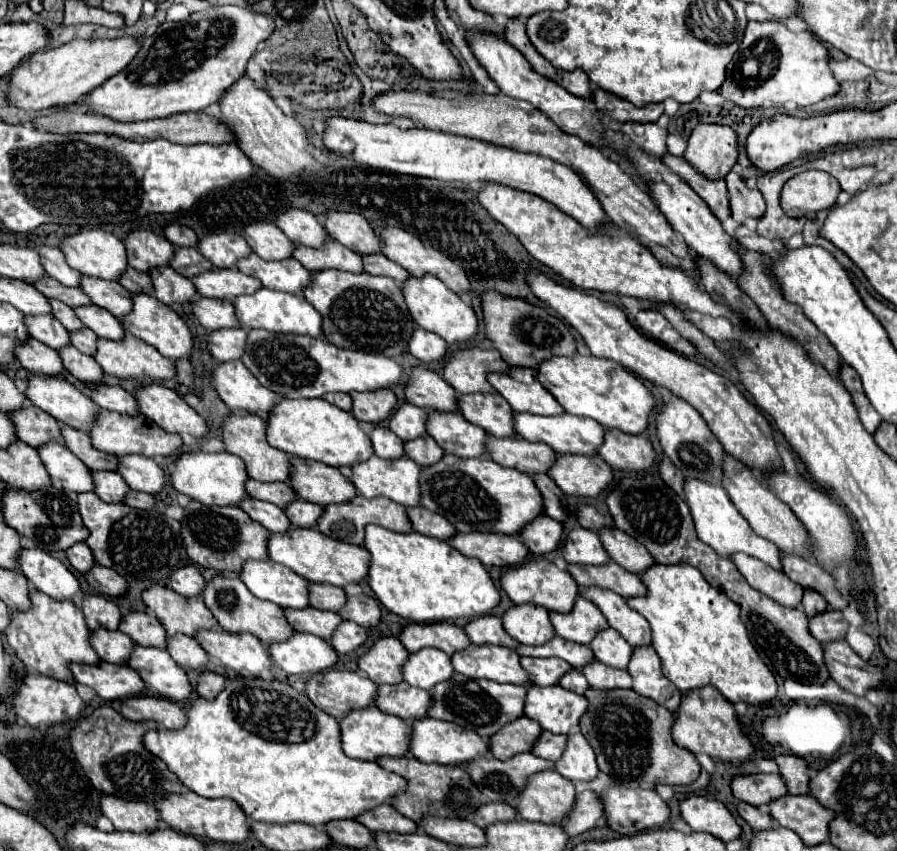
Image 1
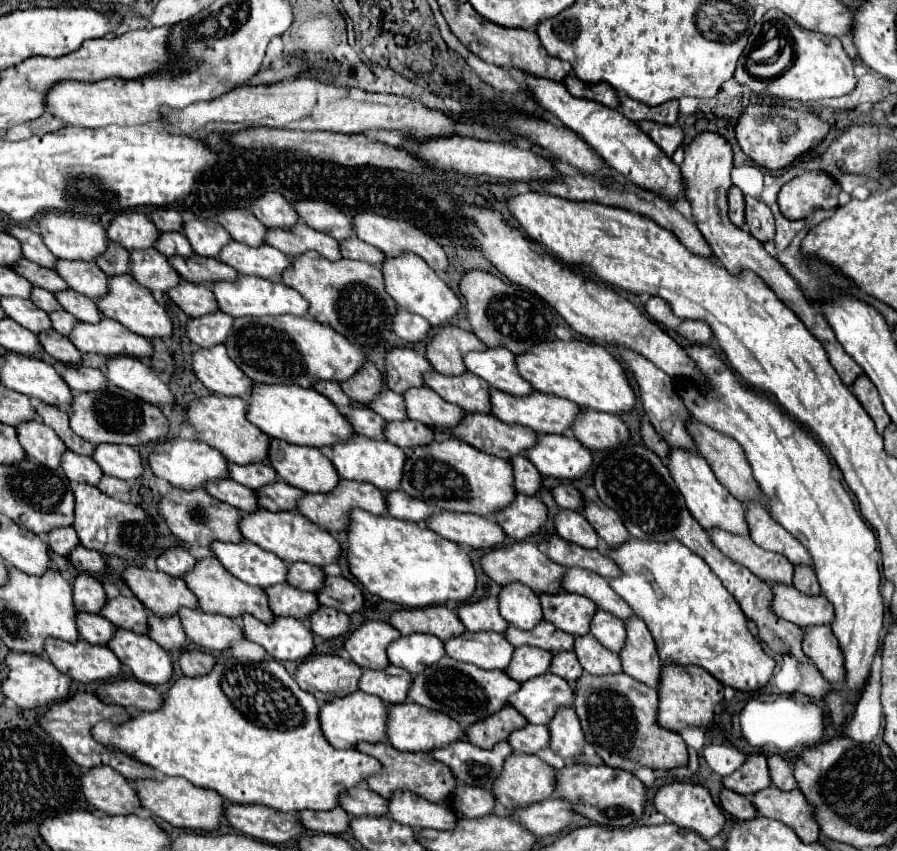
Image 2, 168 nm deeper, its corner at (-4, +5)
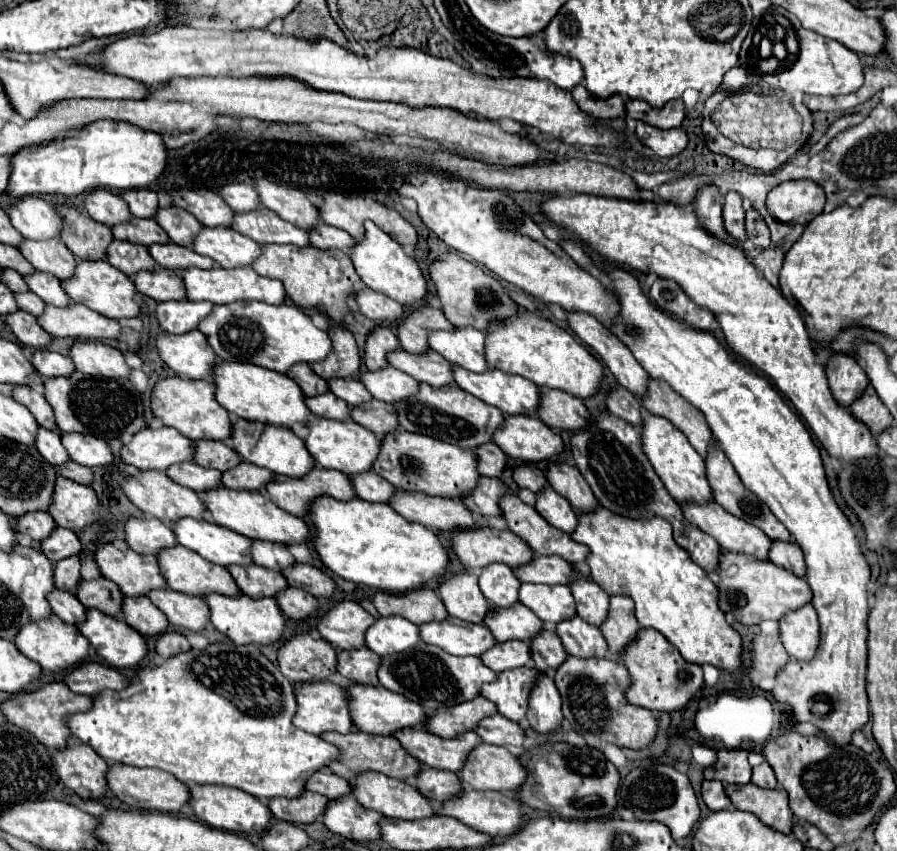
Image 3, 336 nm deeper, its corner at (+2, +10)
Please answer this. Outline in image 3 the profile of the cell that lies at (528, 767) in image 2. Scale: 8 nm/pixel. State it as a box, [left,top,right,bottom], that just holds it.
[459,744,527,792]

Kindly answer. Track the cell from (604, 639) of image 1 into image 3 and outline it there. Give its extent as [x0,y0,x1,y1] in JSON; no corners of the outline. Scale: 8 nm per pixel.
[571,578,609,628]

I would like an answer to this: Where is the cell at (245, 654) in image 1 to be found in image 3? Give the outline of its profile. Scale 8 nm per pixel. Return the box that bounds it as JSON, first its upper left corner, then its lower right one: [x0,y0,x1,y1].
[149,590,209,632]

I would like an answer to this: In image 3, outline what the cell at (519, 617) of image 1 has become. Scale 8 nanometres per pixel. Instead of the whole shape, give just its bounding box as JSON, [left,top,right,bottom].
[479,564,519,608]

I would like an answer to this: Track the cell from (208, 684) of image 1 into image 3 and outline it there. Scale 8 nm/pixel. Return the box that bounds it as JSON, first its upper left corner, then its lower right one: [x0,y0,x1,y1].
[155,632,191,660]

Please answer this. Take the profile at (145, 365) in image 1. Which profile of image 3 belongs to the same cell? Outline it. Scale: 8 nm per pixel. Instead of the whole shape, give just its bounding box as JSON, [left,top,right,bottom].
[37,304,121,340]

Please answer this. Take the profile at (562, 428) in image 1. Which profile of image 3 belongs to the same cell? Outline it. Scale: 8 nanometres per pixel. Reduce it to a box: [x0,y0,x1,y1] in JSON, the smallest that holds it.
[455,366,541,416]

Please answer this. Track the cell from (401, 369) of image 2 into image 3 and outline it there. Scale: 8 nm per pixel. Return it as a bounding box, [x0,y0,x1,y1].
[365,328,401,372]

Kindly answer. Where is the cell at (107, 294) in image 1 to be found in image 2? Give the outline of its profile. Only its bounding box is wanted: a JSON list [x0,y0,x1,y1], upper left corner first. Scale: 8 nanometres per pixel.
[53,259,107,299]

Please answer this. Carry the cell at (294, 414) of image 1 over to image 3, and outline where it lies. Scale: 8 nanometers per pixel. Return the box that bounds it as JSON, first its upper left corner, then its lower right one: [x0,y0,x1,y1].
[213,362,315,428]

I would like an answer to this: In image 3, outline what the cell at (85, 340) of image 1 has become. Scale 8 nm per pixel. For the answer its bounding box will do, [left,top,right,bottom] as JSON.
[15,292,45,318]

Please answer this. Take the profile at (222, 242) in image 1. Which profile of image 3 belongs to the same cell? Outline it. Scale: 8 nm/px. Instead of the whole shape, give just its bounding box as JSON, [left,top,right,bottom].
[155,206,203,248]

